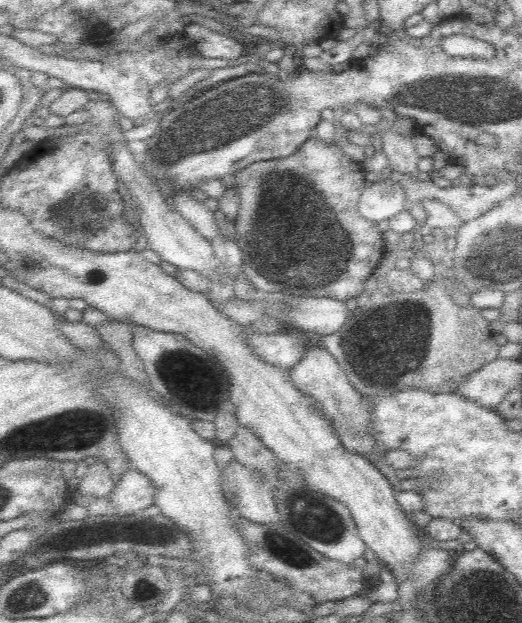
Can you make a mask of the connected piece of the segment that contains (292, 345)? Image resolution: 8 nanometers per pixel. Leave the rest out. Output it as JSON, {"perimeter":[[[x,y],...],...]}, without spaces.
{"perimeter":[[[243,326],[248,342],[264,362],[281,366],[284,369],[292,367],[303,357],[308,348],[302,332],[270,332],[270,330],[256,330]]]}

